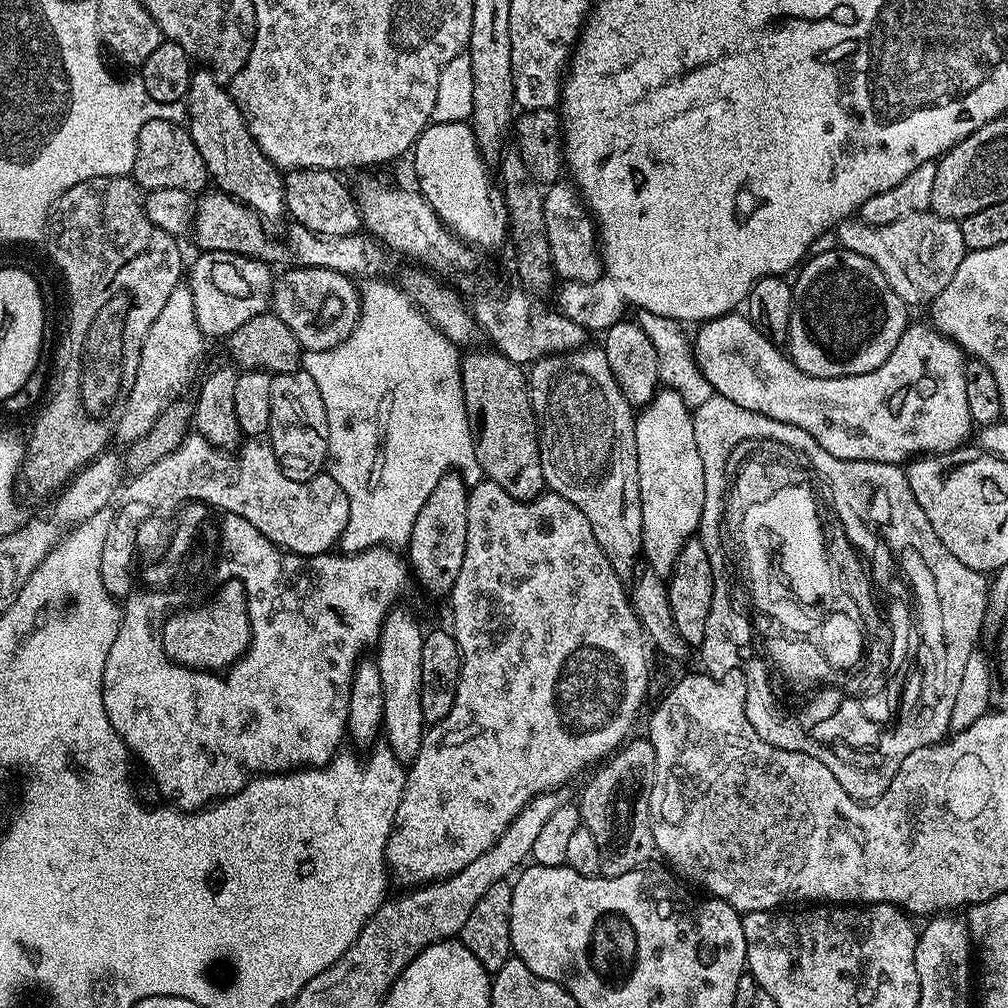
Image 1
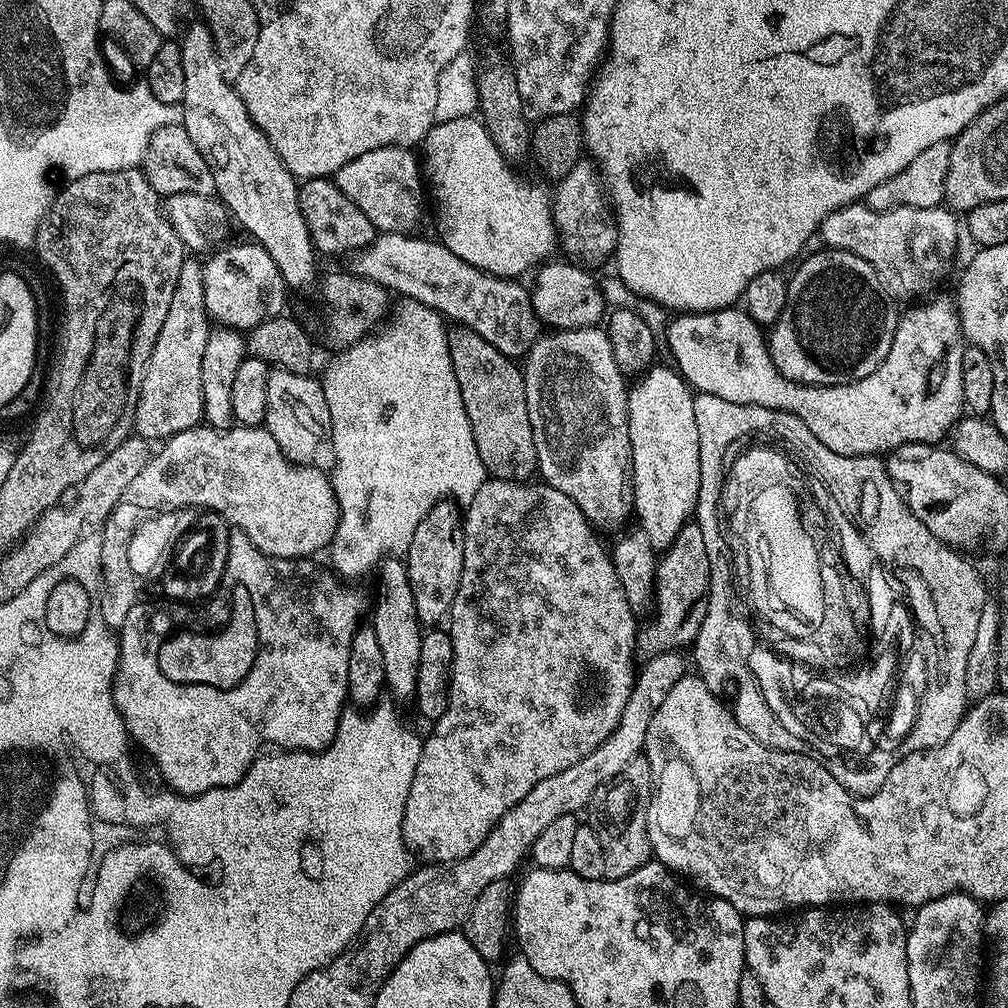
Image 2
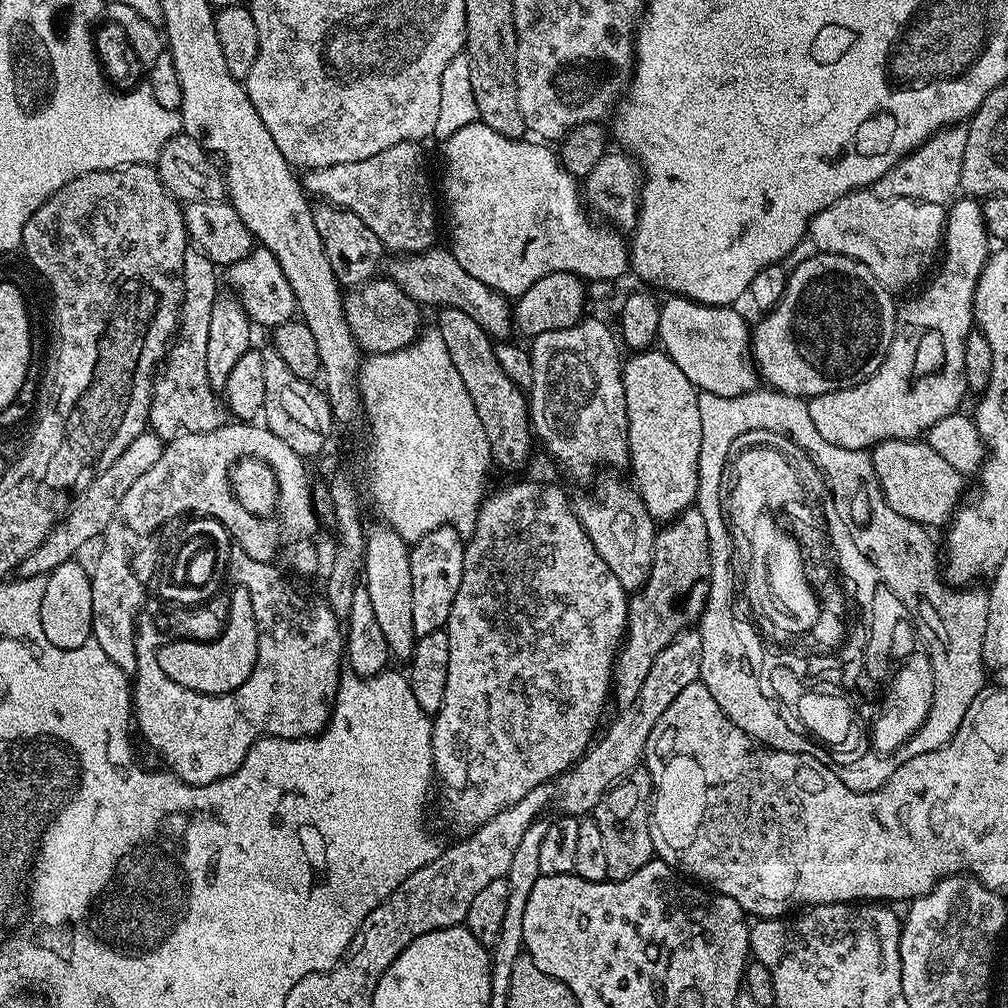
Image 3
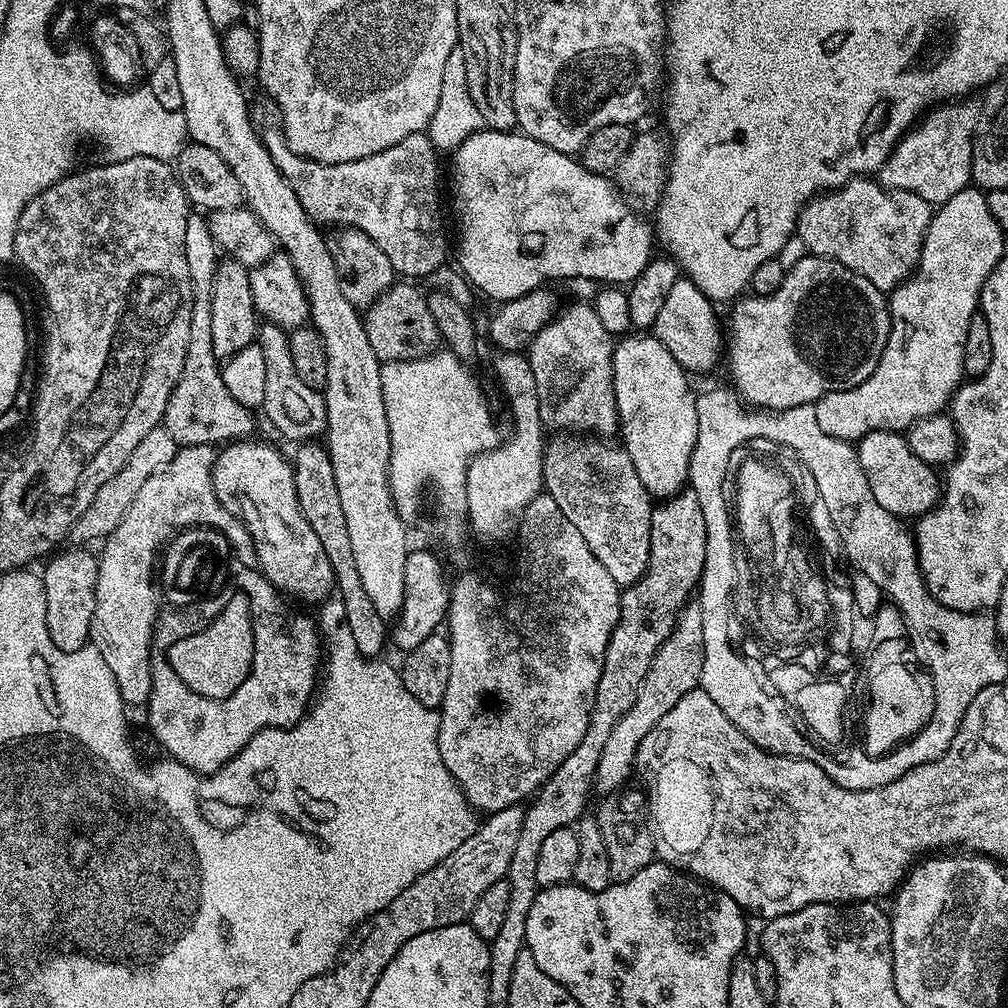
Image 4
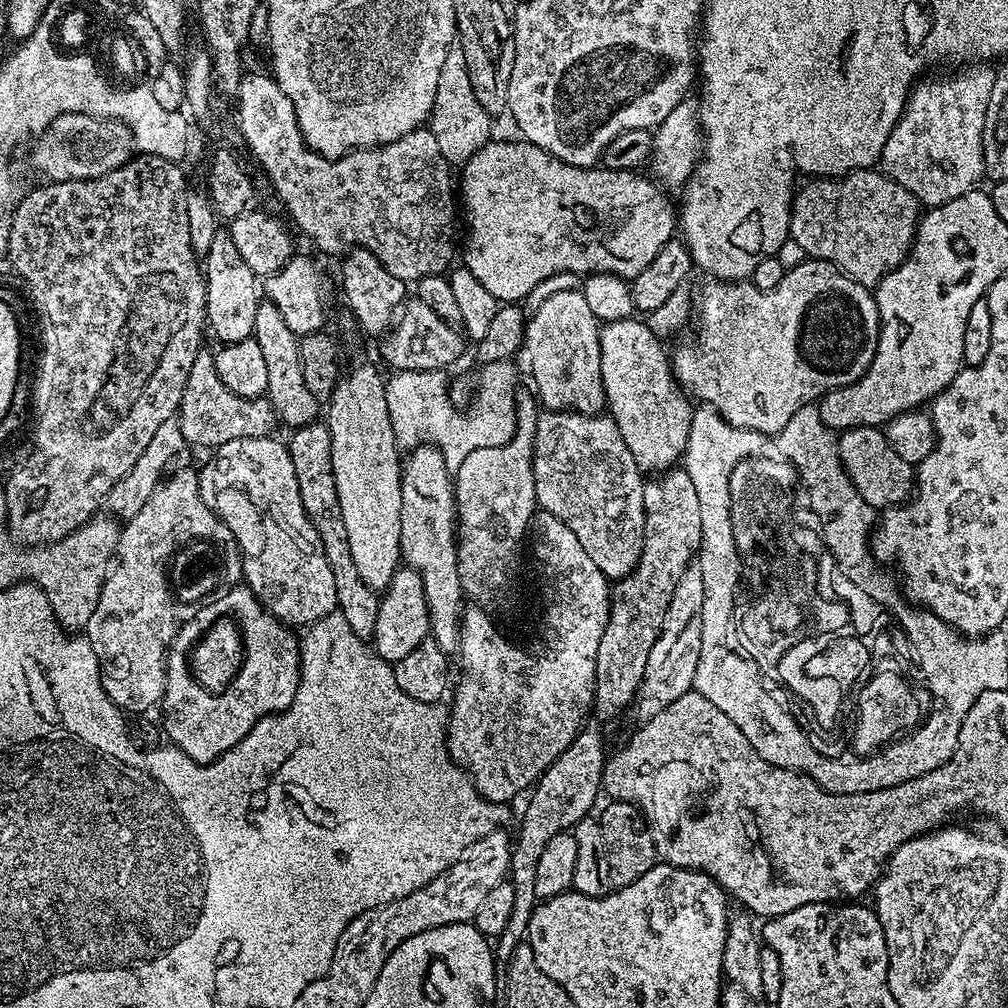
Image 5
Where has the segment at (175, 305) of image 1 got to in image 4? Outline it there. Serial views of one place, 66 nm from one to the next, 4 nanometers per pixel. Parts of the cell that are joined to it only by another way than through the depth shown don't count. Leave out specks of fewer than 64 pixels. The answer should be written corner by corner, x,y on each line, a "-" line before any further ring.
196,210
189,211
184,241
186,266
190,269
194,294
190,318
190,342
184,369
170,394
170,402
164,411
162,424
176,439
177,445
220,446
225,442
238,442
251,437
254,412
253,409
242,406
242,402
234,402
234,398
230,398
230,390
226,390
226,382
222,382
221,365
216,359
212,345
208,342
208,311
212,301
212,279
218,263
218,249
210,234
207,215

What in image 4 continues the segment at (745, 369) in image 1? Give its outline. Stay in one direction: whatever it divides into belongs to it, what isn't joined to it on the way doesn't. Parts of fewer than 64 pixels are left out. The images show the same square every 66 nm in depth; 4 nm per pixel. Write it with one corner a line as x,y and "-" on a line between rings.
972,186
963,188
958,194
954,194
954,198
950,198
945,204
939,205
939,207
935,209
932,221
928,227
928,232
924,235
924,245
920,251
920,263
917,264
915,272
913,272
908,279
901,282
897,288
893,288
890,295
887,297
888,312
892,315
892,325
890,326
888,341
882,350
882,358
878,362
874,374
870,374
870,378
866,378
866,382
862,382
856,388
838,390
816,401
818,426
822,426
822,430
826,430
826,434
830,434
839,440
859,442
862,437
871,432
903,433
911,427
912,424
918,422
919,419
926,419
927,416
943,413
945,409
949,407
950,401
952,397
956,395
956,390
960,387
962,377
964,376
962,350
966,346
966,326
970,326
970,318
977,315
980,291
986,282
986,278
990,274
990,270
994,266
998,266
998,262
1006,255
1006,248
1004,248
1006,234
998,226
994,214
990,214
987,195
980,194
981,196
976,196
975,191
977,192
977,189

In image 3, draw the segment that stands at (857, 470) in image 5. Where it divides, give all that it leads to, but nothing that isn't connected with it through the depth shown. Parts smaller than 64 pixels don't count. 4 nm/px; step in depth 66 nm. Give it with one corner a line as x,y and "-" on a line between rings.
883,440
870,452
874,474
880,483
888,505
902,518
910,518
915,524
947,525
965,495
965,473
959,472
932,450
926,442
915,440

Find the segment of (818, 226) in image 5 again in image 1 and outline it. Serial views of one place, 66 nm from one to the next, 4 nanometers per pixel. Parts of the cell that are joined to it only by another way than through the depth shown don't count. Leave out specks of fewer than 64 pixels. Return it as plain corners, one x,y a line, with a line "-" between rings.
931,210
906,214
898,222
877,228
871,228
859,218
849,218
835,229
834,236
840,239
839,247
870,258
882,270
886,282
890,282
890,290
909,306
931,305
954,282
954,274
958,274
966,251
959,223
936,216

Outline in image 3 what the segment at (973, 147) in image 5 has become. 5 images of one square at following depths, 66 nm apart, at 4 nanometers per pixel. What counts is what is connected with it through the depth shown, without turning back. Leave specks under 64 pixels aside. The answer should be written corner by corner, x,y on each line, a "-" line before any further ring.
964,126
940,129
924,144
916,147
909,156
903,156
893,168
886,170
882,178
870,185
870,190
882,200
906,198
947,205
958,192
962,174
962,154
966,152
967,137
968,129

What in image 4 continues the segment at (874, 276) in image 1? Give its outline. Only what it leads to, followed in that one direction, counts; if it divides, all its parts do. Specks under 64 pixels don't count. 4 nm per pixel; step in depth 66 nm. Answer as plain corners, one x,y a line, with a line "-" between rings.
804,254
804,257
793,268
789,267
785,271
784,281
782,286
778,286
778,290
774,290
769,296
745,295
743,298
737,299
731,305
731,308
732,337
729,335
726,340
726,364
728,360
728,368
732,371
733,385
731,384
731,387
735,389
739,399
745,405
751,406
756,410
767,410
769,412
781,412
794,406
815,404
823,396
838,390
850,390
851,388
856,388
862,382
866,382
866,378
870,378
870,374
874,374
874,370
882,358
882,350
886,346
890,326
892,325
892,315
888,312
888,301
885,293
880,292
878,286
874,286
874,282
870,282
866,278
862,278
862,274
842,266
842,262
811,254

